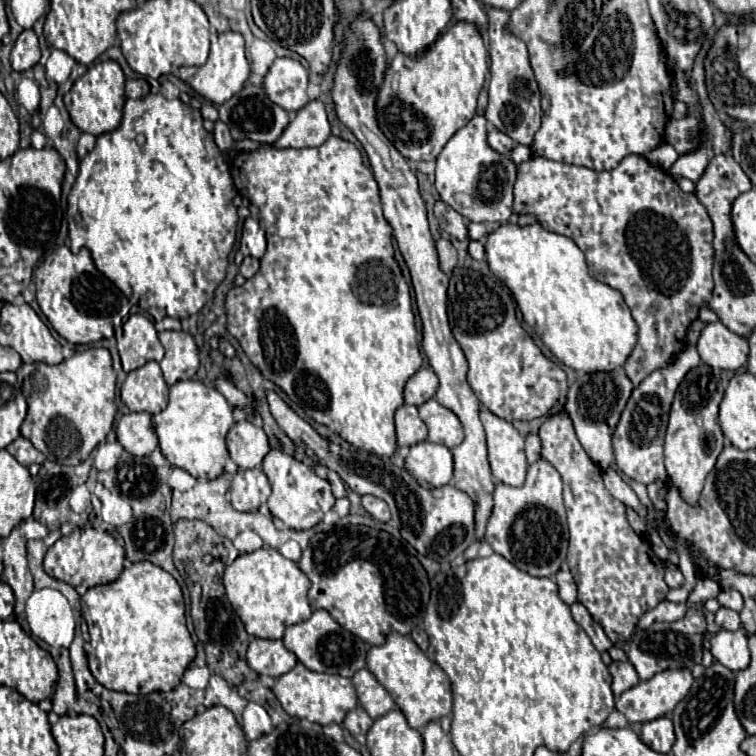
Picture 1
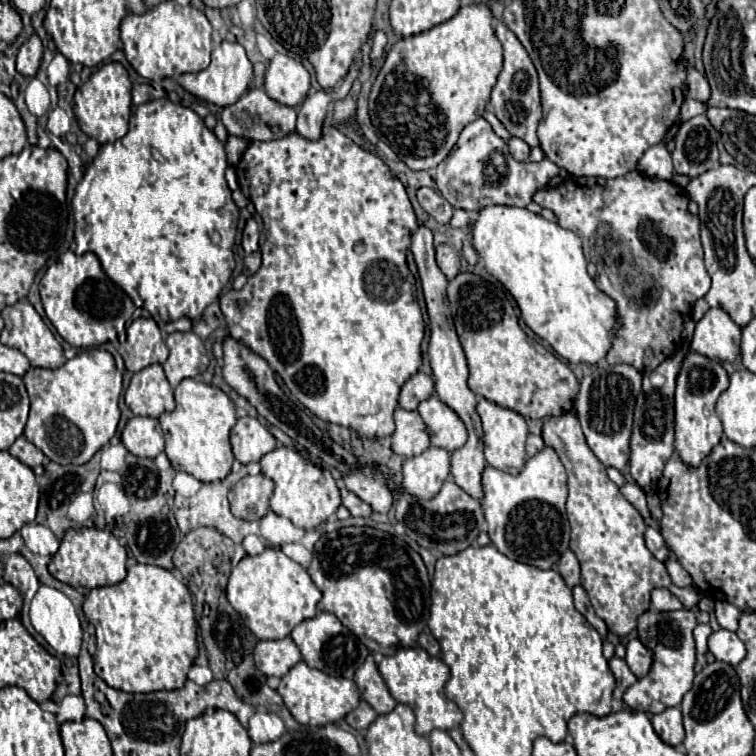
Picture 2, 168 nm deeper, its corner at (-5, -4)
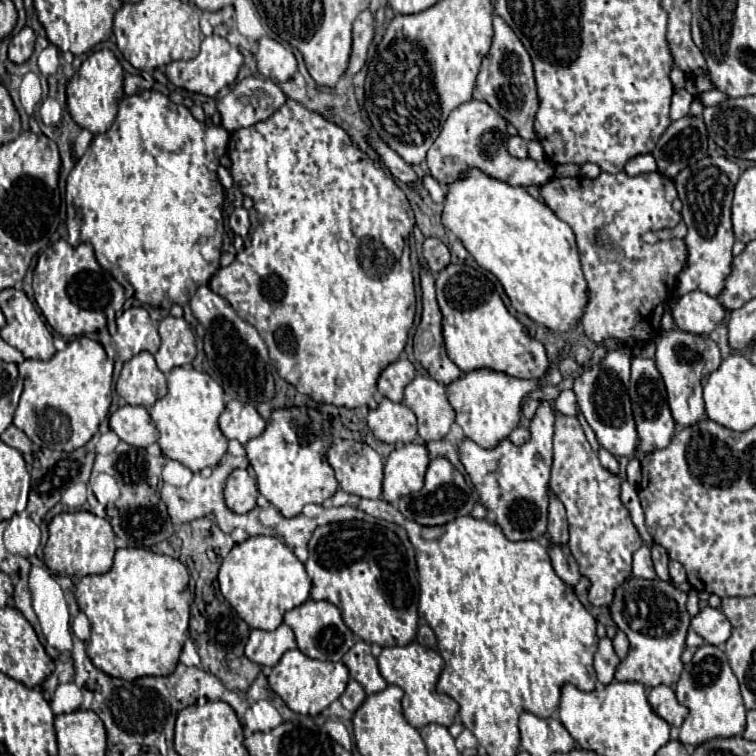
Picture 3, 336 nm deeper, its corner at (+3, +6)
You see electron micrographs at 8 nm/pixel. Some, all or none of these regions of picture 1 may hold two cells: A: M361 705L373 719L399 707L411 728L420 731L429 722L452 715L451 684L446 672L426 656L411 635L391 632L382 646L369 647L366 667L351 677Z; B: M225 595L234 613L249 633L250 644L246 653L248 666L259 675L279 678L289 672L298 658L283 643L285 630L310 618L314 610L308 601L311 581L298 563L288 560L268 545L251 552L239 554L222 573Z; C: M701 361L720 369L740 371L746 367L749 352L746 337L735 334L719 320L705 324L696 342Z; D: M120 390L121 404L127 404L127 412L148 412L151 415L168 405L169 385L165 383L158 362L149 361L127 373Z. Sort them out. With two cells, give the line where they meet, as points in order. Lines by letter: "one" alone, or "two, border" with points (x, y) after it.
A: two, border (366, 666), (381, 686), (396, 706)
B: two, border (251, 638), (254, 636), (267, 639), (281, 639)
C: one
D: one

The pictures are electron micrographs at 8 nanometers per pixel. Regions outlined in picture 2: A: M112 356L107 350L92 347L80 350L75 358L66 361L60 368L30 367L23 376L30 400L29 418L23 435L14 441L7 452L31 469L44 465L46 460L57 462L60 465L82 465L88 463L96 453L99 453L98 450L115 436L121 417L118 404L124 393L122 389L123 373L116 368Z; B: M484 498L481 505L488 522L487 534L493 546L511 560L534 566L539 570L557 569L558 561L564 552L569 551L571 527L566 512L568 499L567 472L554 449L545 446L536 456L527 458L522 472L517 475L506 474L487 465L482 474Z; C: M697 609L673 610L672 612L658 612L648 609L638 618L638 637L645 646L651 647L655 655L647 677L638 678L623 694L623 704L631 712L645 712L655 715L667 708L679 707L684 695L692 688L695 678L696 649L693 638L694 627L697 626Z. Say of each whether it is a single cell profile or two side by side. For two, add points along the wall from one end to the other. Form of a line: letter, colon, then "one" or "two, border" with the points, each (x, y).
A: two, border (23, 434), (35, 446), (46, 459)
B: one
C: one

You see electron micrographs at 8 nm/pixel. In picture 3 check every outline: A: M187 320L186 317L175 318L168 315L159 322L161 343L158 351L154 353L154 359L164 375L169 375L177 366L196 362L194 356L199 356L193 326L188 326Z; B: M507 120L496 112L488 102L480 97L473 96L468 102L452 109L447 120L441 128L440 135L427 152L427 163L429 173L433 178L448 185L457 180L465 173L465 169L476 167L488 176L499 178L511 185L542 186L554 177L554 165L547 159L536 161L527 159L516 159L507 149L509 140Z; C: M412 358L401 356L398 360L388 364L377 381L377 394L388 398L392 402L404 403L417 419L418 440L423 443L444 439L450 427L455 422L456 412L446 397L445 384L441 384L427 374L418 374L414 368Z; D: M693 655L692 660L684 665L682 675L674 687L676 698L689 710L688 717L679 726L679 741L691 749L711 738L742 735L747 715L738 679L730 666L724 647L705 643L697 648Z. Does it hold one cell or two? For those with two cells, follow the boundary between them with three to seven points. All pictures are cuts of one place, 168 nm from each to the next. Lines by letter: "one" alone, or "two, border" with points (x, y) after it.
A: one
B: one
C: two, border (418, 374), (404, 388), (403, 402)
D: one

